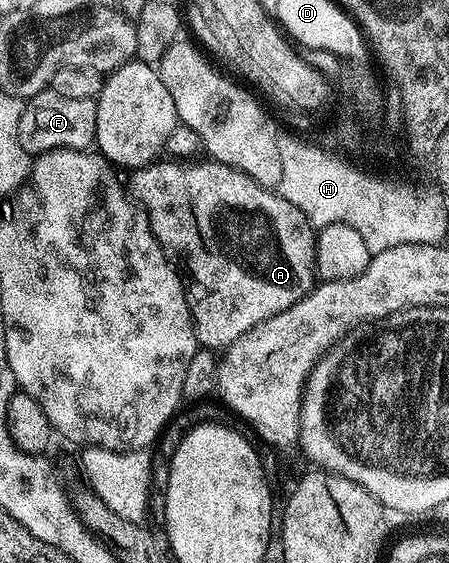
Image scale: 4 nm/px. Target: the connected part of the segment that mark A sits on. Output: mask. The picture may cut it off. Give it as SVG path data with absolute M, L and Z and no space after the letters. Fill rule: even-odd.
M159 160L151 162L149 166L141 166L138 170L133 171L129 175L128 190L135 203L150 215L150 227L160 244L160 248L166 253L167 258L174 263L184 279L186 299L188 300L190 315L194 321L194 335L199 347L218 352L231 346L237 338L244 336L244 332L248 332L256 324L276 316L282 310L298 305L299 300L314 289L316 285L316 271L314 269L316 230L309 219L306 218L304 212L296 205L290 204L288 200L282 198L273 189L262 186L256 179L250 178L236 168L224 165L223 162L194 160L187 164L182 160L166 161L170 162Z

